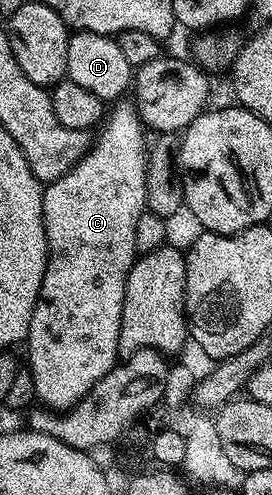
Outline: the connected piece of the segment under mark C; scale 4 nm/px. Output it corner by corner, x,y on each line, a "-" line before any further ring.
113,132
113,136
117,136
117,140
109,140
105,148
86,151
70,172
52,181
43,192
49,261
43,274
41,298
31,314
27,368
35,378
37,400
54,410
68,410
79,403
95,382
119,363
117,347
123,318
125,275
139,255
135,246
135,226
146,211
141,184
133,184
133,176
141,176
141,156
145,152
133,152
133,148
137,148
137,136
129,136
129,140
121,140
125,132

